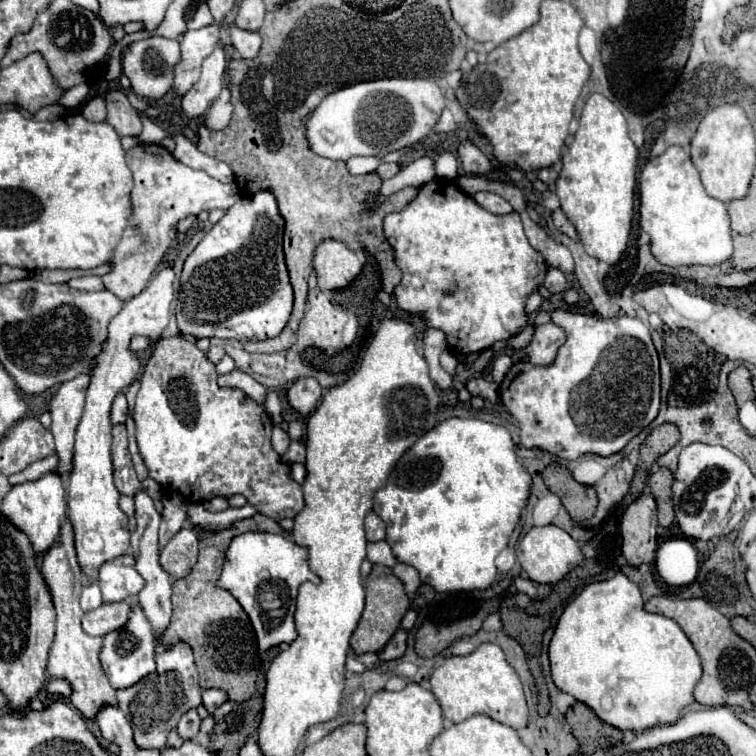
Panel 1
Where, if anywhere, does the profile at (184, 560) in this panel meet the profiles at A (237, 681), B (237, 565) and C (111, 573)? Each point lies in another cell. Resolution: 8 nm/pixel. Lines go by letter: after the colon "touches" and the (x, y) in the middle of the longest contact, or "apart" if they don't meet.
A: touches (196, 559)
B: apart
C: apart

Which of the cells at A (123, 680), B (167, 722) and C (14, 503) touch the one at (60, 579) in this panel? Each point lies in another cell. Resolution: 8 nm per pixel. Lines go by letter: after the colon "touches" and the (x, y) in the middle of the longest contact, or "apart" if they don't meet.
A: touches (102, 667)
B: touches (116, 698)
C: touches (57, 538)

